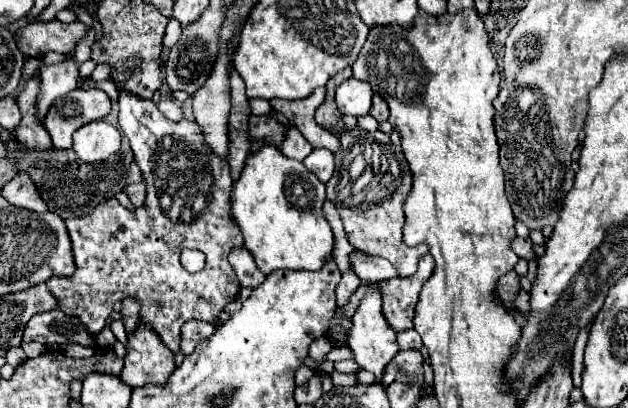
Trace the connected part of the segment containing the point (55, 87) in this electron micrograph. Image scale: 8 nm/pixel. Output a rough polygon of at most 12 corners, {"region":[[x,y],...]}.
{"region":[[77,64],[41,68],[37,120],[55,98],[79,86]]}

